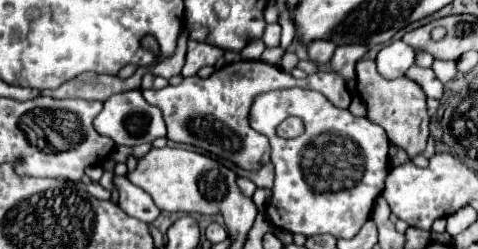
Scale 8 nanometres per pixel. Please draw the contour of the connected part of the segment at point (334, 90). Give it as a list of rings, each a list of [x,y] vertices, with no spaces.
[[[238,61],[224,65],[222,69],[214,71],[212,77],[200,79],[198,75],[186,77],[180,85],[168,85],[160,91],[142,91],[144,99],[150,105],[156,105],[166,121],[168,139],[176,143],[186,143],[200,147],[220,159],[228,159],[244,171],[258,171],[258,167],[270,161],[270,143],[264,135],[250,127],[248,115],[254,99],[262,93],[288,89],[288,87],[302,87],[320,91],[340,109],[348,109],[352,103],[350,91],[340,75],[332,71],[318,71],[308,75],[306,79],[294,79],[290,73],[282,71],[276,65],[268,65],[264,61]]]

